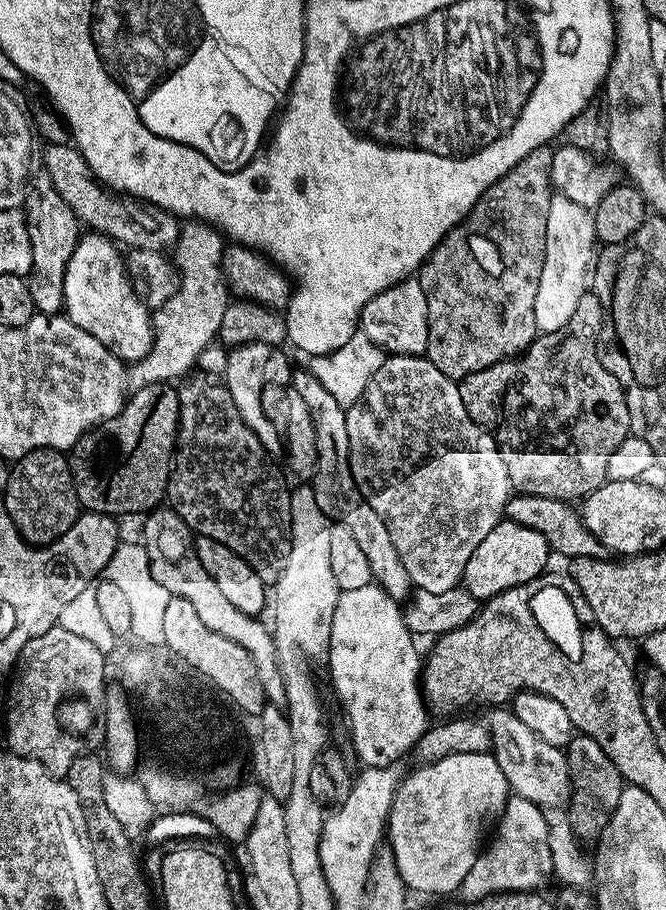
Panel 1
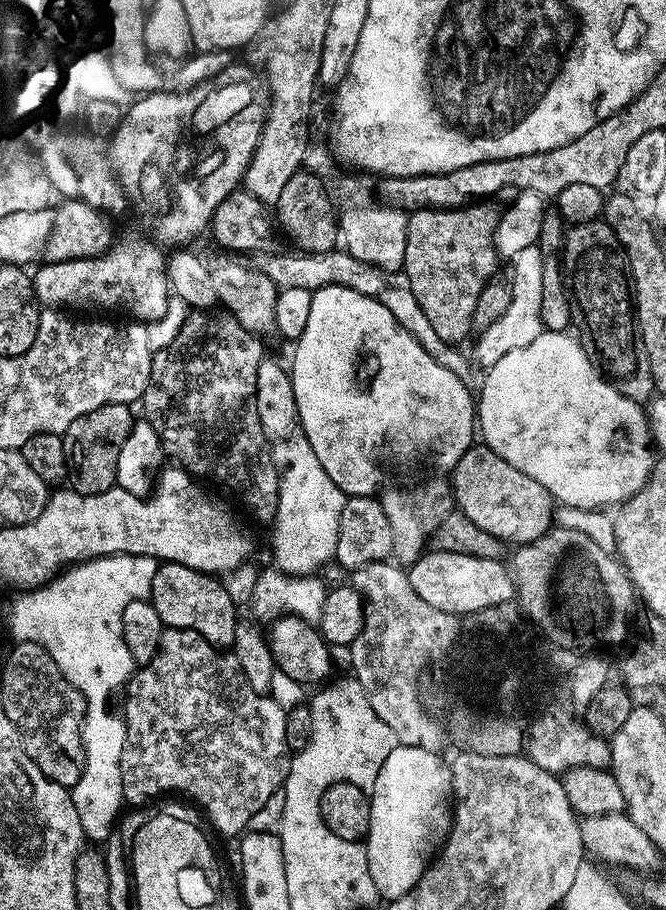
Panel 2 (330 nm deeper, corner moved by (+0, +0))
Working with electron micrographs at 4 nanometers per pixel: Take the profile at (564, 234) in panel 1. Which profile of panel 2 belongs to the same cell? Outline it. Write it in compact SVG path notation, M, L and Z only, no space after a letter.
M539 244L526 246L526 250L518 250L507 261L508 293L510 294L510 308L505 317L494 326L488 336L483 337L485 365L498 362L506 350L514 350L518 346L526 346L526 342L534 342L538 333L545 331L544 326L544 291L542 290L542 254Z

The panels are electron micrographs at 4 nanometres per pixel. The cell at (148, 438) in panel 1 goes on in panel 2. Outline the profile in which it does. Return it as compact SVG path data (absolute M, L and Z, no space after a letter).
M133 405L102 406L102 410L94 410L86 414L64 437L65 458L68 463L68 477L66 484L71 491L82 498L98 498L107 496L116 487L116 471L118 458L122 458L122 450L126 450L129 441L133 439L138 426L138 412Z

